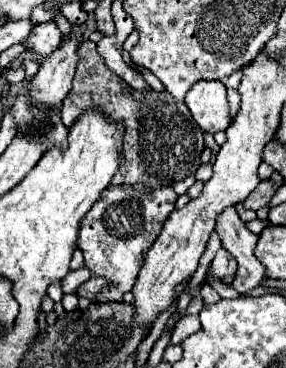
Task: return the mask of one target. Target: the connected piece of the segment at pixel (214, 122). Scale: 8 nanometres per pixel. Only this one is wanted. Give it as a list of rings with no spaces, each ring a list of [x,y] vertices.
[[[220,80],[196,82],[186,94],[186,106],[192,112],[194,122],[210,134],[226,130],[232,122],[226,100],[226,88]]]

